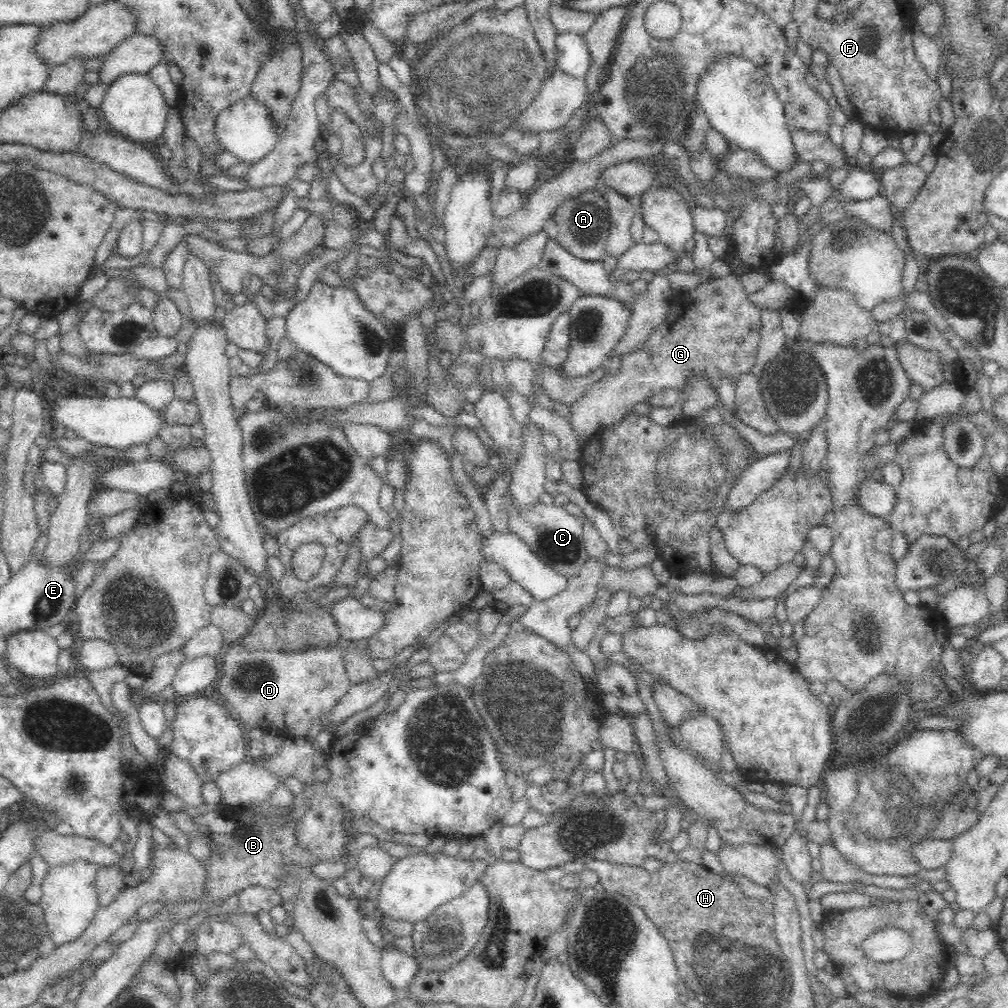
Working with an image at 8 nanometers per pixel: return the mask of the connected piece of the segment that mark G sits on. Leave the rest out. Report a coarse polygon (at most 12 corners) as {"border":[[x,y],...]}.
{"border":[[737,275],[671,298],[622,367],[571,407],[576,437],[691,381],[736,385],[762,313]]}

